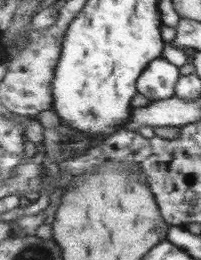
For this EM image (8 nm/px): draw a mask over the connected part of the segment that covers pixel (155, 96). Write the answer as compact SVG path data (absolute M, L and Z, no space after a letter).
M159 58L139 77L139 93L150 98L152 102L170 99L176 96L176 86L181 78L180 69L166 59Z

